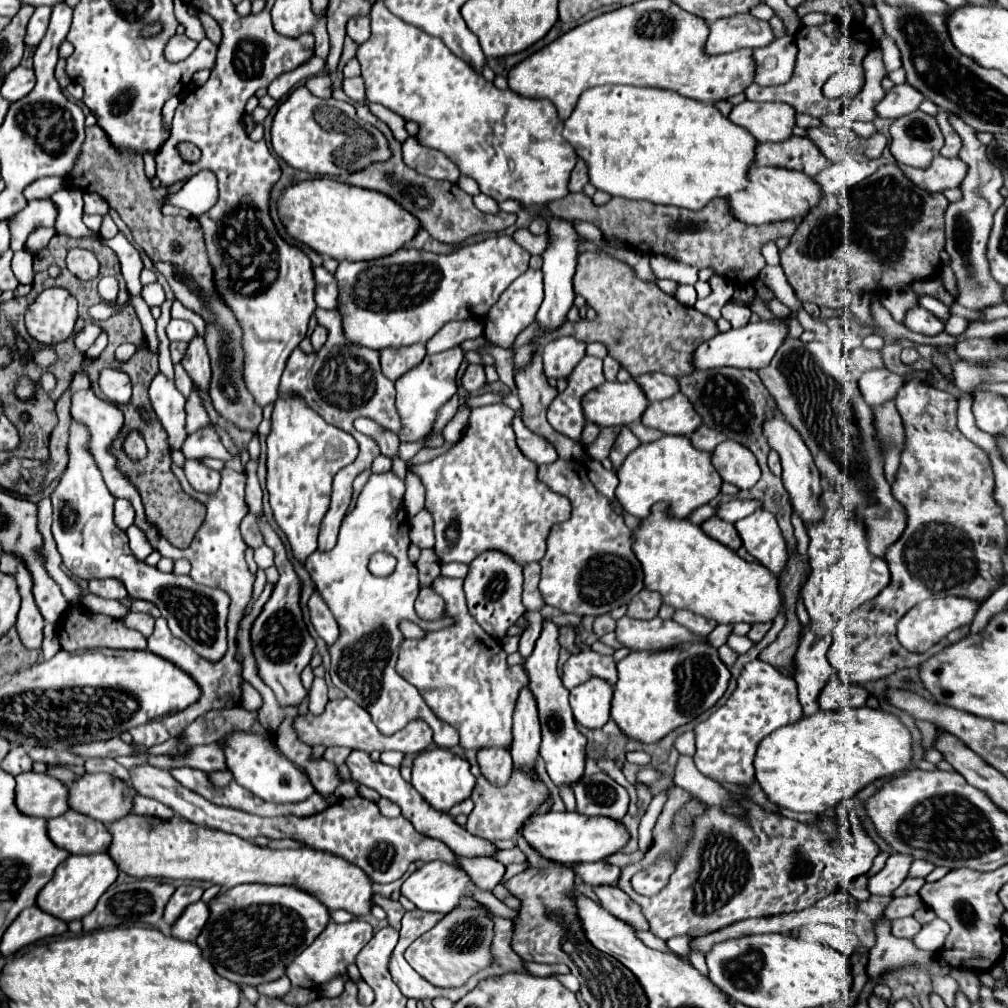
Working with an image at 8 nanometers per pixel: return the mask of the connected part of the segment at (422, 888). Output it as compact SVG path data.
M440 860L428 862L428 866L416 868L416 870L402 882L400 894L406 896L410 902L414 902L416 908L426 910L426 912L440 912L440 914L446 914L448 910L452 910L452 906L456 906L456 902L458 902L458 898L460 898L462 894L472 894L482 906L488 906L488 910L490 910L494 916L508 918L508 920L516 922L516 914L518 914L518 910L508 908L508 906L506 906L504 902L500 902L492 892L482 892L482 890L478 890L478 888L472 884L470 876L468 876L464 870L454 868L454 866L448 866L448 864L440 862Z

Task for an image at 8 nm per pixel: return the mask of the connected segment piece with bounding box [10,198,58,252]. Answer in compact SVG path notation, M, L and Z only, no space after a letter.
M46 198L28 202L28 206L20 214L14 214L10 218L10 232L12 232L10 248L14 252L24 250L28 234L38 226L54 226L56 218L58 218L58 206L52 200Z

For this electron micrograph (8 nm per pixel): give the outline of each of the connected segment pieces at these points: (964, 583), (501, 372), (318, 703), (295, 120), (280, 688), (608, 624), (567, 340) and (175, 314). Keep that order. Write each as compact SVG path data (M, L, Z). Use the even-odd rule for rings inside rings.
M910 378L896 394L896 408L904 420L906 428L906 448L902 450L900 468L896 474L896 482L892 486L892 494L900 500L908 514L908 526L900 540L888 550L886 562L892 574L890 586L886 586L884 596L880 594L868 606L862 606L856 614L838 622L838 634L834 628L834 642L828 650L828 660L844 682L872 682L886 678L902 668L920 666L930 658L930 654L912 654L904 650L904 646L896 638L896 622L904 616L912 606L926 598L942 598L942 596L964 596L984 600L1000 578L1002 562L1000 556L1004 552L1004 520L1000 508L992 498L994 490L994 472L988 454L964 438L964 434L956 426L956 410L958 400L940 392L938 388L926 384L922 378Z
M496 345L484 346L477 351L479 354L488 353L495 358L495 368L499 379L514 390L513 351Z
M314 678L310 688L310 712L320 714L328 702L328 686L324 678Z
M298 86L278 106L272 122L272 148L292 168L304 170L312 176L340 176L346 180L350 174L360 172L376 162L386 162L392 152L388 140L382 134L372 134L360 126L356 108L350 102L334 98L320 100L312 96L306 86ZM340 134L344 144L340 146Z
M260 516L260 531L264 537L265 544L274 550L274 564L280 570L280 578L274 588L274 600L268 600L262 614L256 618L252 626L252 646L254 646L254 658L258 664L258 672L262 680L274 690L278 706L298 706L302 698L308 694L306 688L300 682L302 670L308 666L312 652L314 652L314 638L308 634L308 628L304 624L302 608L300 608L300 592L302 592L302 582L298 574L294 572L292 562L288 560L288 554L278 536L270 524L266 522L266 516Z
M604 614L604 616L598 616L595 619L594 624L594 633L598 637L602 637L608 632L612 632L612 630L616 630L616 620L610 616L610 614Z
M564 336L564 338L550 342L542 350L544 374L548 378L568 376L572 372L572 368L584 358L584 352L586 352L586 344L572 336Z
M175 300L172 304L171 317L174 319L188 320L188 322L202 322L202 336L206 336L206 326L208 326L208 322L206 322L200 314L196 314L194 310L188 310L188 308L183 306L178 300Z

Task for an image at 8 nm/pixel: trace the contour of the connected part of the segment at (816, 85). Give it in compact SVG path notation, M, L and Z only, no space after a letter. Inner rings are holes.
M834 20L818 24L818 26L802 26L796 32L796 46L798 46L798 58L796 58L796 68L792 74L792 80L782 86L768 86L762 88L758 84L752 84L746 90L748 100L756 102L786 102L796 108L796 112L810 114L816 118L822 118L830 112L830 106L826 104L822 96L822 86L824 82L836 74L838 70L846 70L850 66L860 66L862 58L866 56L870 48L870 38L850 38L842 32L842 26Z

